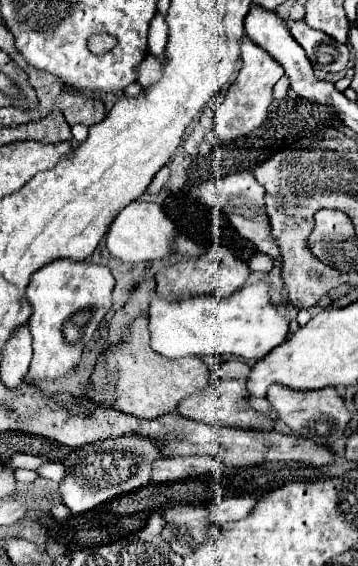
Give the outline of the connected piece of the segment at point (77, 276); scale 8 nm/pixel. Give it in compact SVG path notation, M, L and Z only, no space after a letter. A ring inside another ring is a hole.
M58 258L32 274L26 296L32 304L28 324L34 338L34 356L24 380L36 384L42 378L60 378L74 370L80 362L84 344L92 338L100 320L112 306L112 288L114 276L110 268L90 264L88 260L76 262L70 258Z

